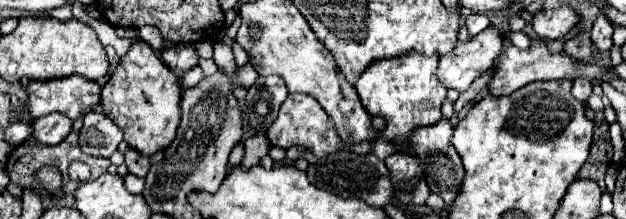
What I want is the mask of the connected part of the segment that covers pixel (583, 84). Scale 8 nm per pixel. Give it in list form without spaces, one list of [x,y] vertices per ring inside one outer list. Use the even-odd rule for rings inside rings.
[[[575,78],[575,80],[573,80],[571,94],[573,94],[579,102],[585,102],[585,100],[591,96],[591,80],[589,80],[589,78]]]

